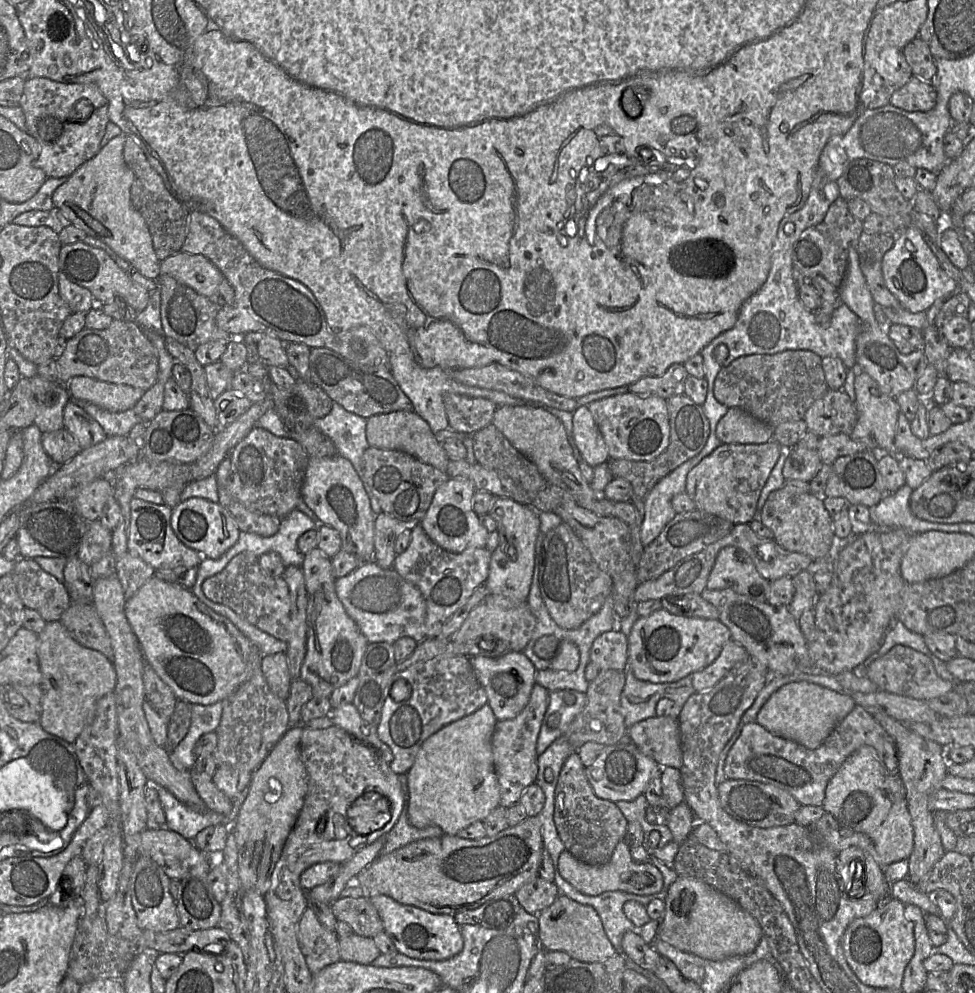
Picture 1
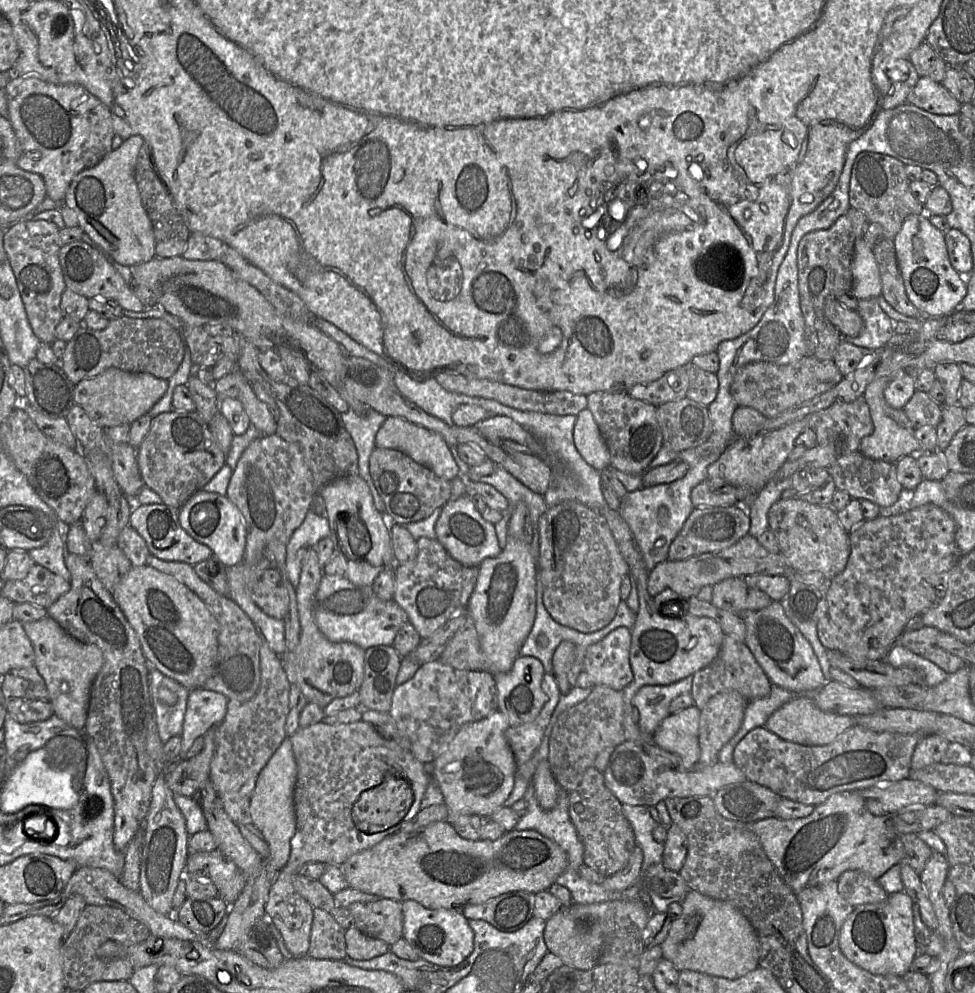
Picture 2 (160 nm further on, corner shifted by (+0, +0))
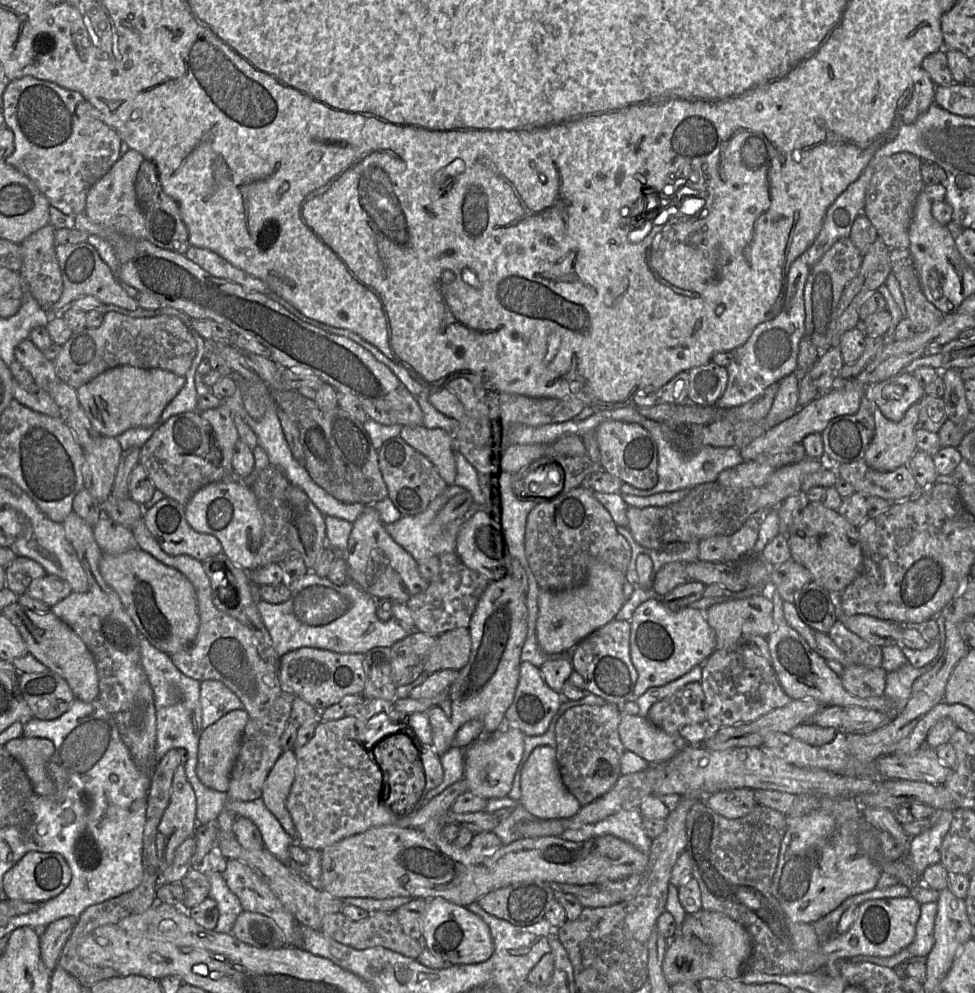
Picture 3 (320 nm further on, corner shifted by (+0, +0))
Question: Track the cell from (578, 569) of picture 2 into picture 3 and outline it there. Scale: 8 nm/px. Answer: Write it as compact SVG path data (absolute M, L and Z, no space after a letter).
M587 486L541 502L530 512L526 523L525 553L540 589L547 591L579 587L586 578L589 565L595 561L607 563L626 575L632 556L629 542Z

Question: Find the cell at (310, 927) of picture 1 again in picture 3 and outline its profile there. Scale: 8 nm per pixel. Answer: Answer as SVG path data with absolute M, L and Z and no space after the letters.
M377 911L360 921L350 920L341 912L328 914L322 920L320 932L354 949L363 950L373 947L384 947L416 960L425 949L422 938L413 939L404 933L395 911Z

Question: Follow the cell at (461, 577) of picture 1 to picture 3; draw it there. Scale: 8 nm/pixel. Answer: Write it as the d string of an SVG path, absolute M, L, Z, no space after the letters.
M455 552L438 556L440 572L427 589L411 597L405 604L414 620L416 631L439 636L447 631L468 628L477 602L489 581L479 572L465 566Z

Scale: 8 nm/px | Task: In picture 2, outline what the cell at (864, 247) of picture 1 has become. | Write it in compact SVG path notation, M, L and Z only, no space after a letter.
M884 238L872 248L872 252L880 273L881 294L886 301L901 314L920 319L927 318L911 302L906 293L893 240Z

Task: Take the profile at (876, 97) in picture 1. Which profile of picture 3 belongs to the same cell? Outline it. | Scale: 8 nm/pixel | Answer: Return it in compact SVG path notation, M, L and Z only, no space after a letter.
M916 68L911 71L913 80L913 93L910 102L903 111L903 123L911 124L924 114L932 104L936 85L929 74L923 68Z

